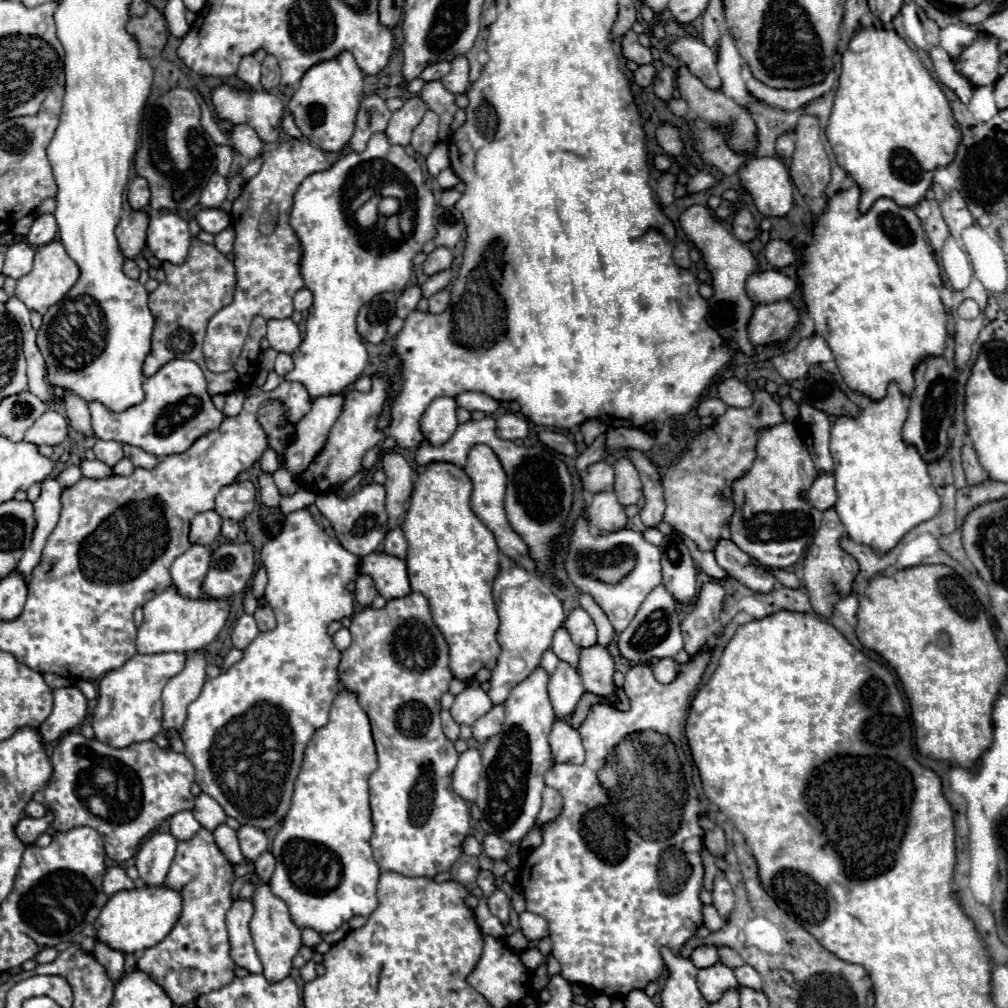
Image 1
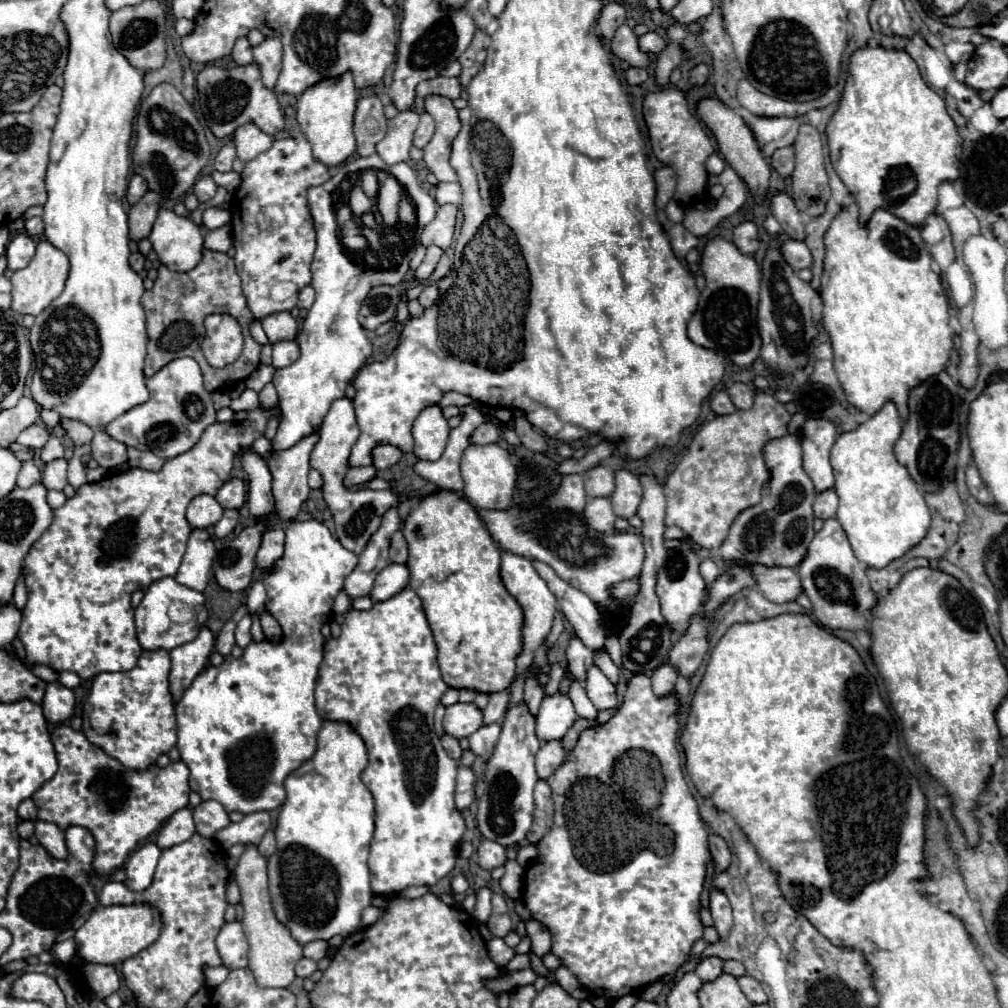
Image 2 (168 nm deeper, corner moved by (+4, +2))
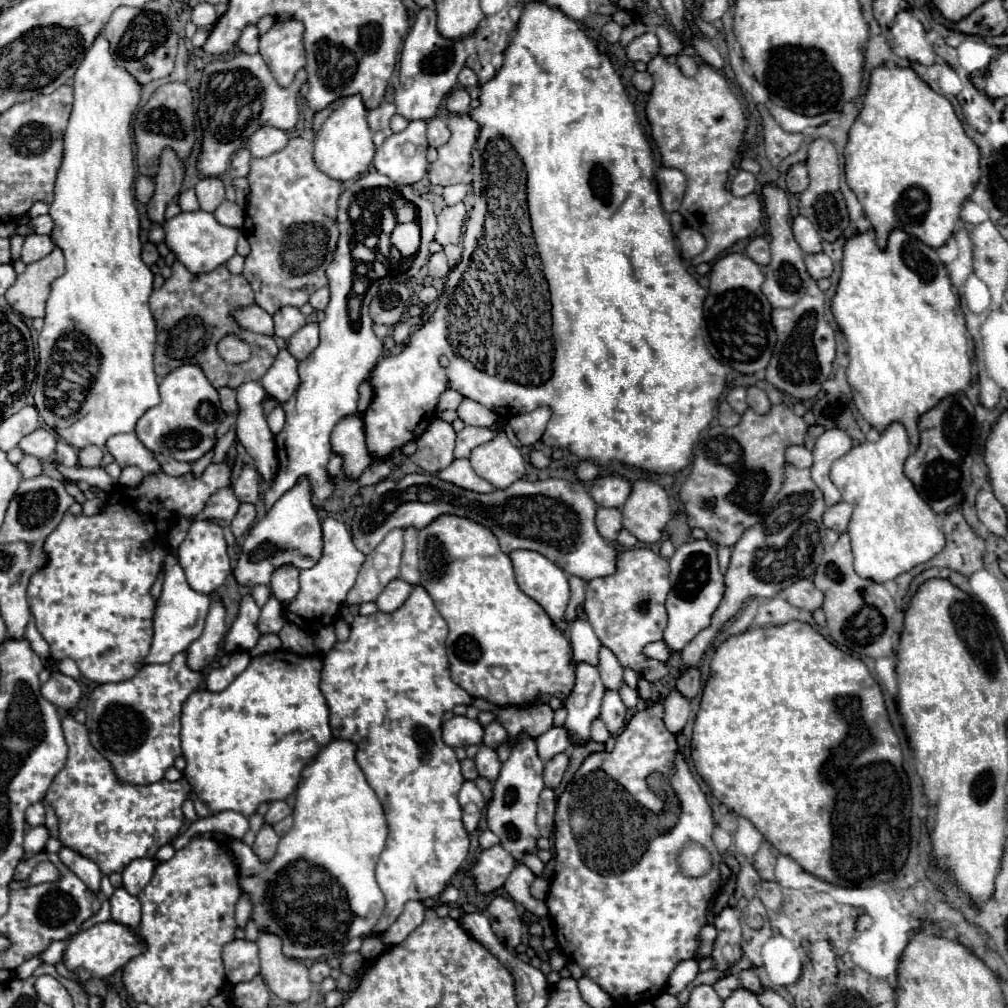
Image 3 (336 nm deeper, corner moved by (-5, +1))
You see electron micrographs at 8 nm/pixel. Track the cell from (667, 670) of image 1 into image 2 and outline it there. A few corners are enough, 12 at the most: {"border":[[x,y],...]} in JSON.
{"border":[[660,665],[652,673],[656,697],[672,695],[676,673]]}

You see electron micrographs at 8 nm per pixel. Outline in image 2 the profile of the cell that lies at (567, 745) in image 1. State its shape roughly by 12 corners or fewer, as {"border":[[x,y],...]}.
{"border":[[560,741],[542,743],[536,755],[536,773],[548,779],[566,751]]}

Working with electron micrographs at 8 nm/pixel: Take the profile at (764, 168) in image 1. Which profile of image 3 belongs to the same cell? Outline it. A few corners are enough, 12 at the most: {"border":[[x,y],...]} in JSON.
{"border":[[793,218],[793,234],[805,254],[821,252],[821,236],[809,218]]}

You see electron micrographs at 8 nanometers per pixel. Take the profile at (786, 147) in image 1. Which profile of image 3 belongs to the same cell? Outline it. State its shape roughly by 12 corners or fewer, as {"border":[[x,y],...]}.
{"border":[[803,162],[789,168],[785,180],[793,194],[803,192],[809,184]]}

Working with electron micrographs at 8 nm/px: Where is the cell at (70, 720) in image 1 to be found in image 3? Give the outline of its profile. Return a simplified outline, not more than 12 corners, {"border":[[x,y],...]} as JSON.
{"border":[[55,672],[41,686],[53,706],[73,710],[81,688],[73,678]]}

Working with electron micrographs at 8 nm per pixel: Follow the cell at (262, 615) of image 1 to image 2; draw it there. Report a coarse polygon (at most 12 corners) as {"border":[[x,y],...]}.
{"border":[[270,613],[260,615],[268,641],[280,641],[282,629]]}

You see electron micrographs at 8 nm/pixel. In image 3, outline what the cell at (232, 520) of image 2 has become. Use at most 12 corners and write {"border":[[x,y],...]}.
{"border":[[241,504],[231,522],[235,538],[243,536],[255,520],[255,506]]}

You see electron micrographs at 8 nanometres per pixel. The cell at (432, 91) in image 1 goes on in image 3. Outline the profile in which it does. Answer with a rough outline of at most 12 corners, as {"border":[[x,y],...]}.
{"border":[[447,114],[451,138],[429,166],[431,184],[465,182],[479,124]]}

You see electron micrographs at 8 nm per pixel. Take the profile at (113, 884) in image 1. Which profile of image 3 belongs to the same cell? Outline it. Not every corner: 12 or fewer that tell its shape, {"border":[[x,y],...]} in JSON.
{"border":[[115,888],[111,920],[137,928],[141,904],[125,888]]}

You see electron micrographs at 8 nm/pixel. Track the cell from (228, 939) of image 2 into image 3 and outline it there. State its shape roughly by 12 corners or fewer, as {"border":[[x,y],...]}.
{"border":[[235,938],[223,946],[227,980],[259,974],[257,944]]}

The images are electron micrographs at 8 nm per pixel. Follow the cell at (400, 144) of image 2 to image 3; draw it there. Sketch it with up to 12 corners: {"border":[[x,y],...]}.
{"border":[[411,120],[375,152],[377,172],[415,184],[427,172],[427,124]]}

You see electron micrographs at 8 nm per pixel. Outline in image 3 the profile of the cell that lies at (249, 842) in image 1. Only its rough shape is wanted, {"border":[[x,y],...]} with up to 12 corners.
{"border":[[273,802],[265,824],[277,824],[291,814],[287,802]]}

